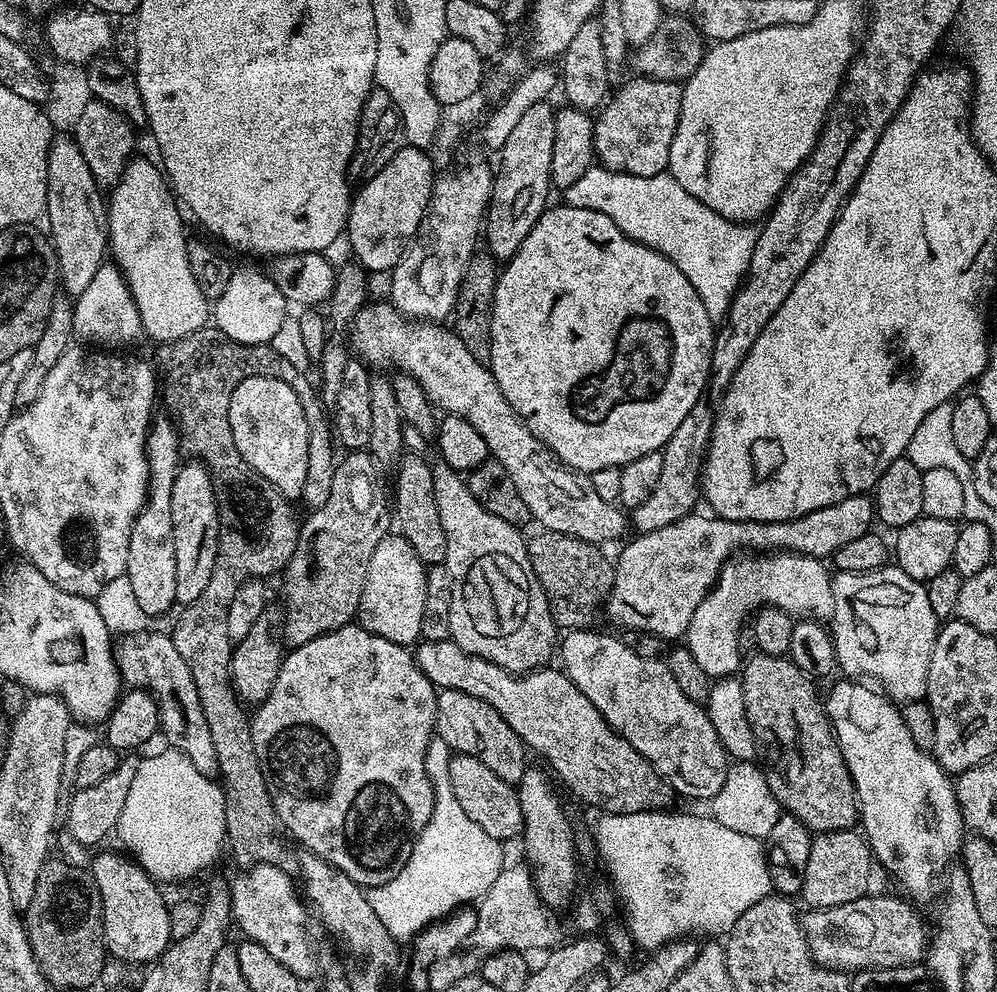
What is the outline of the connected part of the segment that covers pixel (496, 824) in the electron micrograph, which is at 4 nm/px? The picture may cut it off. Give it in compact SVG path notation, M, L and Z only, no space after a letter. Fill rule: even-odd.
M453 755L448 761L448 769L450 770L450 786L454 786L454 796L458 798L462 810L466 810L467 816L477 826L482 826L482 830L486 830L490 838L509 842L508 840L514 839L515 836L517 839L523 833L524 815L513 785L498 778L498 774L494 774L490 766L478 762L478 758Z

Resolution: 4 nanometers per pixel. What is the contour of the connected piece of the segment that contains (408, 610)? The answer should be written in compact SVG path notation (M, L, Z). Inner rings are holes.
M403 534L384 536L374 549L374 554L370 554L370 566L366 570L366 582L358 613L360 627L395 644L415 645L421 639L427 577L426 566Z

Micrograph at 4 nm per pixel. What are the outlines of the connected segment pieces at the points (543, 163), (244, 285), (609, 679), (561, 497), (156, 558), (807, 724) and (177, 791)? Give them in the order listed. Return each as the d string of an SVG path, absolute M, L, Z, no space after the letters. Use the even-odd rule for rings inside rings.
M551 103L535 104L522 114L510 138L499 148L500 169L497 167L492 181L492 198L482 225L482 236L488 245L486 251L493 260L507 262L526 242L526 234L534 230L538 218L546 211L548 192L552 188L550 157L554 154L554 118Z
M252 268L233 271L226 294L214 301L214 324L222 334L243 344L271 344L278 326L289 315L290 305L282 290L274 286L271 275L255 272Z
M590 628L571 629L563 635L560 642L561 665L568 677L606 718L608 727L626 738L654 766L658 775L672 787L673 793L680 795L681 792L692 800L711 801L712 796L722 790L722 782L726 782L730 757L724 743L718 738L718 730L710 722L707 711L682 694L681 687L664 662L636 654L622 641L592 631Z
M391 303L376 304L373 308L364 306L357 313L350 325L350 348L359 359L376 370L388 370L384 368L401 368L401 373L407 374L418 382L420 389L426 394L429 404L435 406L441 413L450 416L461 416L482 434L488 447L488 455L499 462L510 474L514 487L518 490L522 502L526 502L526 510L533 521L541 524L541 529L548 532L557 532L563 536L573 536L579 540L585 540L591 544L607 545L607 540L616 540L626 528L626 516L616 504L602 502L594 491L591 475L577 472L576 469L563 464L534 433L528 429L514 414L510 402L506 402L506 394L498 390L498 382L494 378L492 369L483 360L476 360L466 346L455 334L451 327L441 326L436 322L406 319Z
M153 419L148 429L148 499L130 530L130 554L126 558L126 574L134 590L134 598L142 610L159 618L176 604L176 560L174 559L174 521L170 519L170 494L182 463L180 434L171 419Z
M763 654L749 655L743 661L742 671L738 676L744 697L746 698L746 718L748 724L752 728L752 733L756 735L757 741L768 751L768 768L766 764L766 775L768 777L768 785L774 794L776 801L780 803L781 809L787 815L796 816L800 821L808 827L808 831L813 834L822 832L833 832L834 830L846 830L852 828L857 823L858 813L856 811L856 791L854 790L854 782L850 778L850 770L846 766L846 762L842 758L842 750L836 741L836 733L832 730L832 723L828 721L827 714L824 713L824 706L821 697L816 697L816 688L808 673L802 671L798 666L794 666L794 662L787 656L766 656Z
M167 751L140 760L118 825L123 847L157 882L198 875L219 858L220 847L226 844L223 787L213 777L203 776L190 758Z

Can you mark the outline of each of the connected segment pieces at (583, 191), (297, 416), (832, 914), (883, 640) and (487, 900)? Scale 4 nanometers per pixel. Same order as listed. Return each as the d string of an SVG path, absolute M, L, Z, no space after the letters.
M594 166L586 170L574 186L563 189L562 200L575 208L606 214L606 218L610 218L622 234L670 258L670 262L674 262L674 266L690 278L690 286L698 290L698 298L702 306L706 306L706 314L710 314L714 322L723 321L734 294L748 274L757 229L744 222L722 218L710 210L710 206L698 202L698 198L686 194L682 186L666 180L664 184L664 180L663 175L631 176Z
M251 376L242 378L238 386L234 386L234 394L230 394L230 434L234 434L234 446L238 446L238 454L252 471L266 478L284 495L284 499L292 502L294 498L303 497L306 470L308 469L308 423L304 417L304 402L294 394L294 390L286 382L269 376Z
M869 894L858 898L854 902L846 902L842 906L834 906L833 908L813 908L805 911L802 916L802 923L804 926L804 933L808 939L808 945L812 951L812 957L815 958L817 964L821 964L824 968L837 968L839 972L846 972L849 974L855 974L862 972L866 968L901 968L907 964L918 964L925 959L928 946L930 943L930 931L924 925L924 920L907 904L907 899L899 900L896 896L875 896L875 894Z
M885 566L873 572L836 572L832 576L832 589L834 610L830 631L839 671L852 678L859 677L856 675L861 672L864 675L861 677L875 682L896 702L925 699L928 695L930 654L934 650L938 631L938 621L930 606L927 587L921 581L910 578L910 574L901 568Z
M507 865L476 904L476 928L472 937L486 954L500 951L543 950L553 947L560 939L562 926L536 892L531 871L525 866Z

